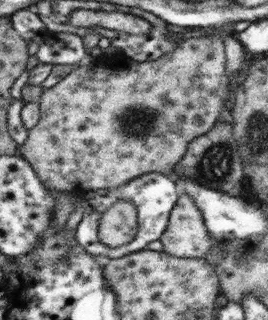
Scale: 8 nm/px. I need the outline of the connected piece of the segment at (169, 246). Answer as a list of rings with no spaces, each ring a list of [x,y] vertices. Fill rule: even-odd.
[[[180,194],[180,203],[176,203],[176,211],[171,212],[172,223],[168,223],[168,235],[164,235],[162,242],[163,251],[184,259],[197,259],[203,261],[206,254],[216,245],[211,239],[211,233],[207,231],[206,221],[203,220],[203,213],[194,203],[188,194]]]

